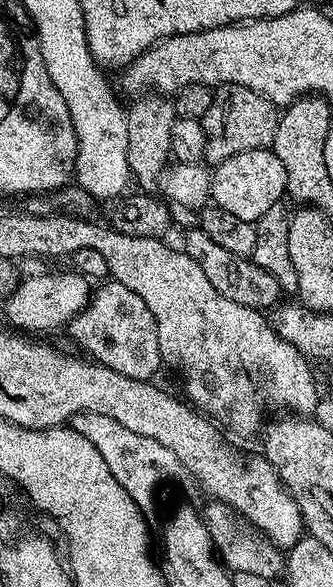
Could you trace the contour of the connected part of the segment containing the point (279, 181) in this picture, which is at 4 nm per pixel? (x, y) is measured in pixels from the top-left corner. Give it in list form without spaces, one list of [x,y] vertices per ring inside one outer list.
[[[271,148],[238,152],[238,156],[215,163],[211,175],[211,201],[220,209],[238,216],[238,220],[256,223],[269,208],[278,205],[286,194],[286,170]]]

